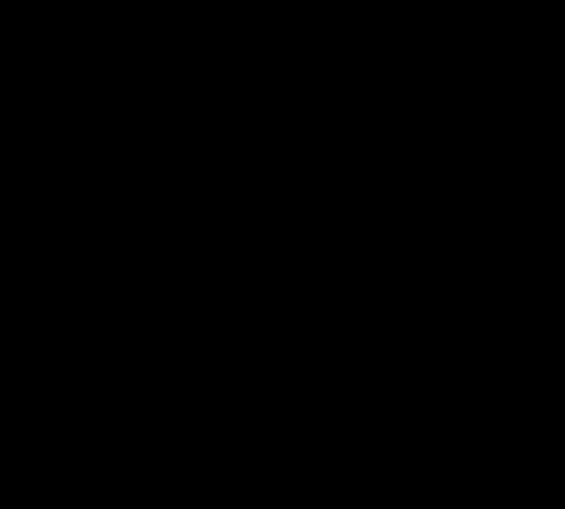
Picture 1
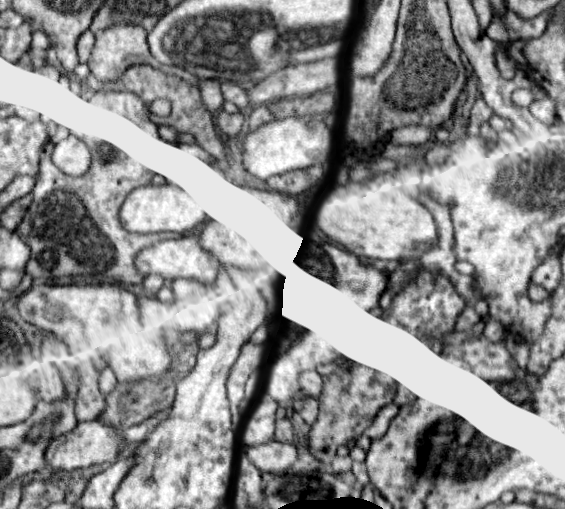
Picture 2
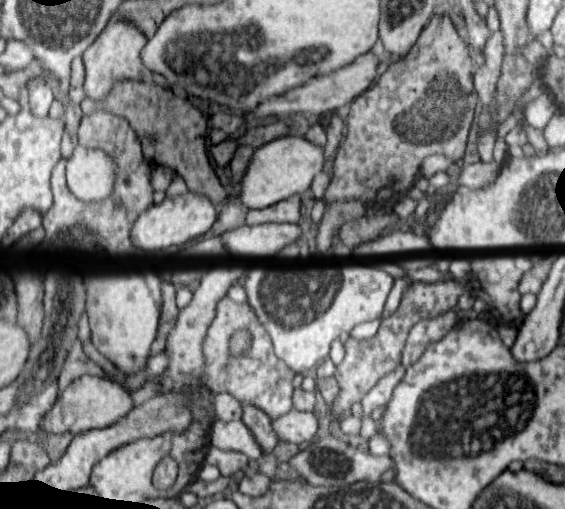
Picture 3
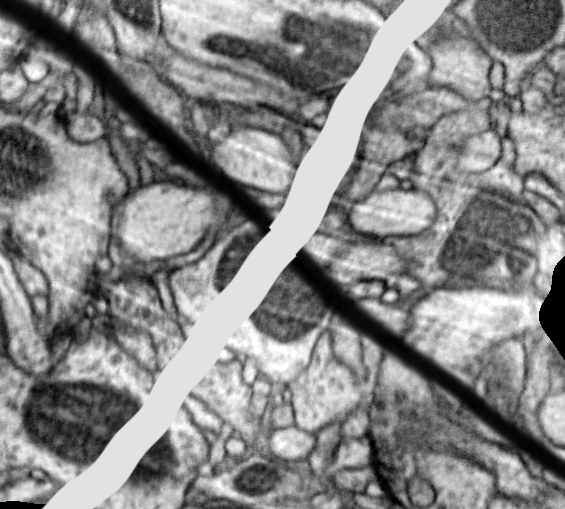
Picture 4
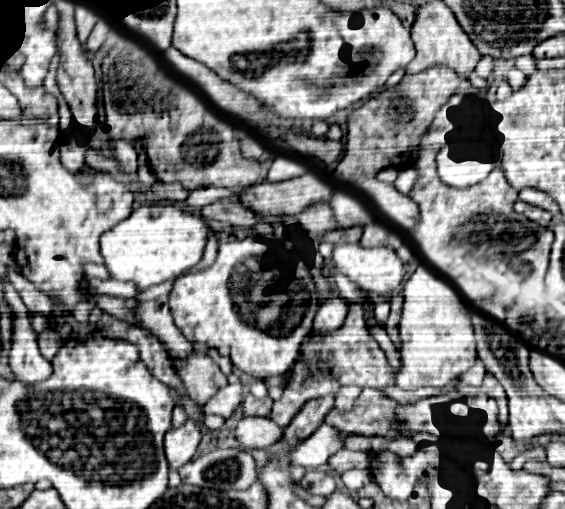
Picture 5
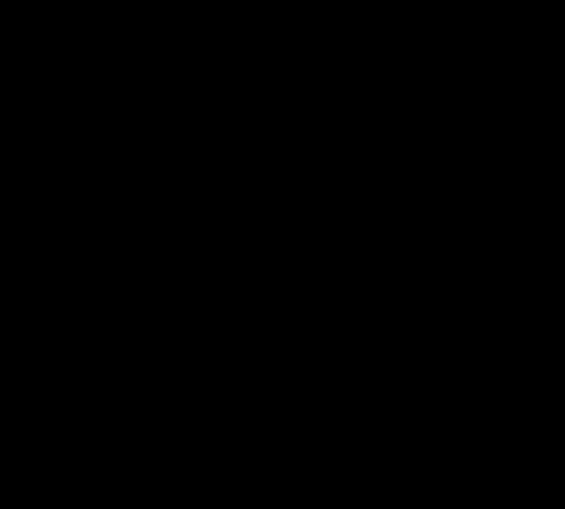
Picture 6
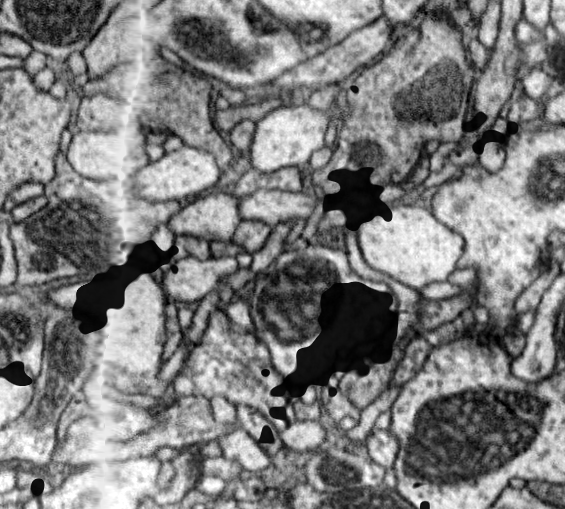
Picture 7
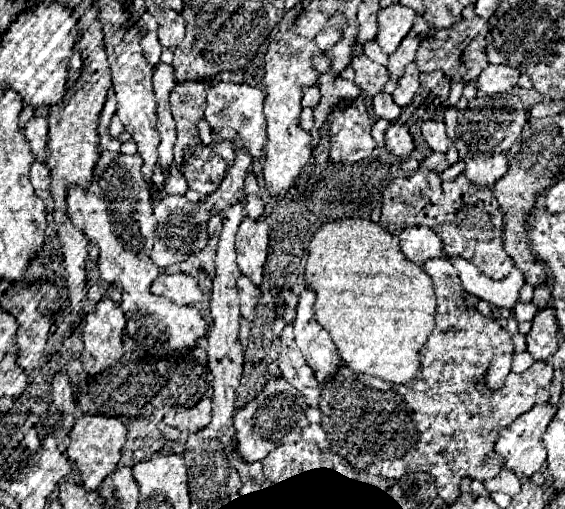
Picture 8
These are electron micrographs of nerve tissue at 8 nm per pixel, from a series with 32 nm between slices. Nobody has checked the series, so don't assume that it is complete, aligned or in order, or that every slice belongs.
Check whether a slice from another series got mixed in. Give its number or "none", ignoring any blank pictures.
8

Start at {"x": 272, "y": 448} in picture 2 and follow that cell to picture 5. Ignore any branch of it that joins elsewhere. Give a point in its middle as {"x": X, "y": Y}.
{"x": 259, "y": 433}

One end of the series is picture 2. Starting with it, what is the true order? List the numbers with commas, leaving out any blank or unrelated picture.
2, 4, 3, 7, 5

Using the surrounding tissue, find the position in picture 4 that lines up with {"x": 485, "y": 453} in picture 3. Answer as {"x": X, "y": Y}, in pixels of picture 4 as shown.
{"x": 69, "y": 461}

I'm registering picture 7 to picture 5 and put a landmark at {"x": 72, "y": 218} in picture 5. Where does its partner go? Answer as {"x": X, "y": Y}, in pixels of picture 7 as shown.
{"x": 492, "y": 219}

